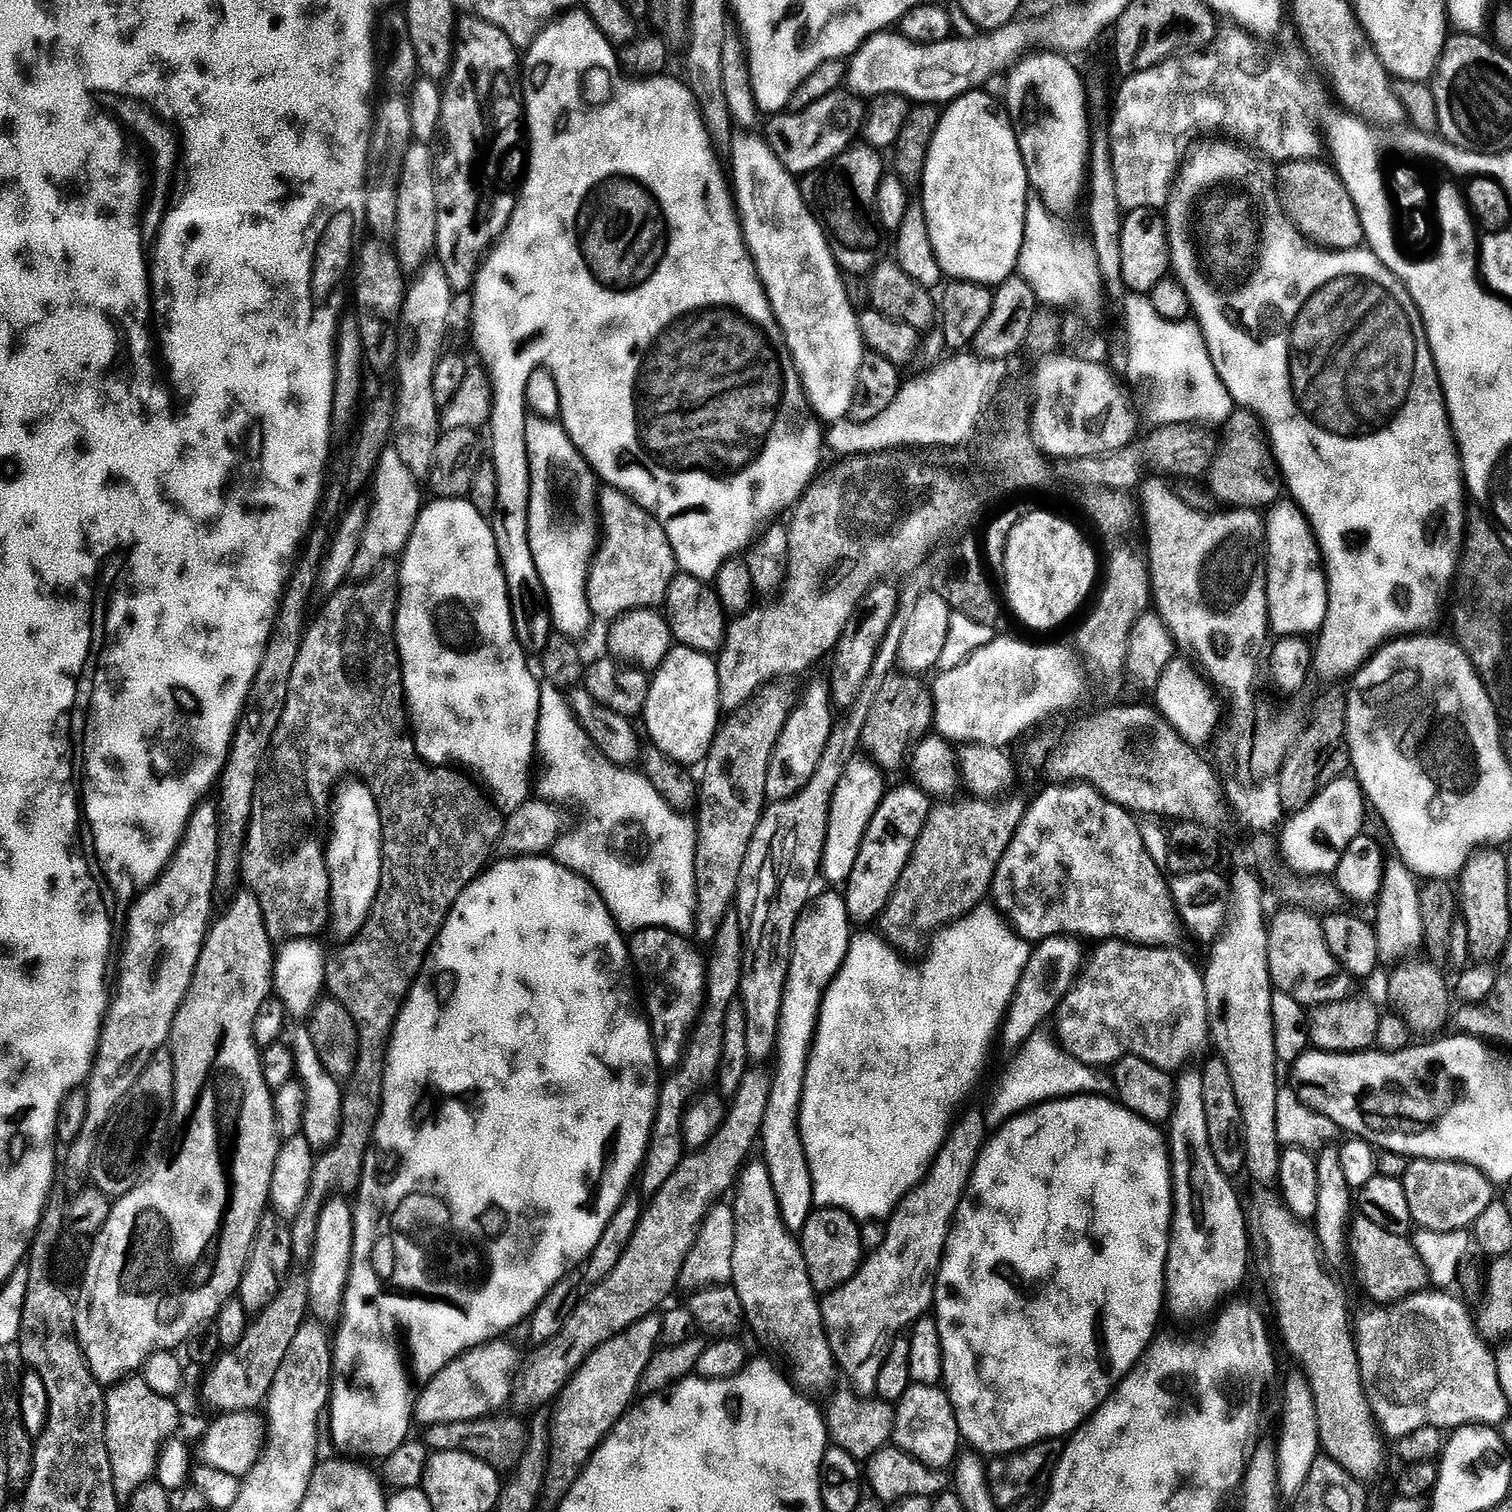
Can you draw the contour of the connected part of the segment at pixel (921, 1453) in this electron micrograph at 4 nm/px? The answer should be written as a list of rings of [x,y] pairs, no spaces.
[[[912,1384],[901,1394],[900,1401],[895,1401],[894,1407],[891,1443],[927,1468],[951,1469],[958,1456],[958,1449],[952,1440],[959,1441],[961,1435],[947,1391],[940,1386]]]

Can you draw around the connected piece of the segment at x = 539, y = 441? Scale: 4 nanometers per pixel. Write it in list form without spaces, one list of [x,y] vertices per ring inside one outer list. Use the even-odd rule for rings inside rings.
[[[540,422],[537,428],[529,427],[527,434],[527,452],[529,454],[529,551],[536,558],[536,569],[539,580],[545,590],[546,606],[550,608],[550,616],[555,627],[553,629],[572,640],[584,635],[590,624],[594,622],[588,600],[588,574],[592,561],[599,548],[602,522],[599,518],[600,482],[589,466],[588,460],[574,446],[563,423]],[[562,465],[574,475],[576,482],[576,514],[578,525],[568,533],[566,540],[563,530],[556,524],[549,524],[552,516],[550,480],[552,468]],[[541,554],[550,556],[550,568],[546,568]]]

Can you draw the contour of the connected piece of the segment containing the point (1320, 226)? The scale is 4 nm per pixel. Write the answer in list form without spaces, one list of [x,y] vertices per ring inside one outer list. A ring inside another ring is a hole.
[[[1298,160],[1281,163],[1278,168],[1279,193],[1285,201],[1285,212],[1295,224],[1298,231],[1309,243],[1317,247],[1339,251],[1340,244],[1340,196],[1342,200],[1342,185],[1340,175],[1333,165],[1323,163],[1322,160]]]

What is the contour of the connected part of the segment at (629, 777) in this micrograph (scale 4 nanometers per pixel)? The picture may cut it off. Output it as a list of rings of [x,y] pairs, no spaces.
[[[549,686],[541,687],[540,690],[536,750],[539,767],[540,764],[544,767],[540,781],[537,779],[534,784],[539,799],[555,806],[569,804],[572,808],[588,812],[573,832],[565,831],[552,845],[550,852],[554,859],[596,887],[621,929],[669,928],[672,932],[691,933],[696,927],[695,823],[668,805],[643,771],[611,764],[596,749],[594,741],[576,719],[569,697],[563,691]]]

